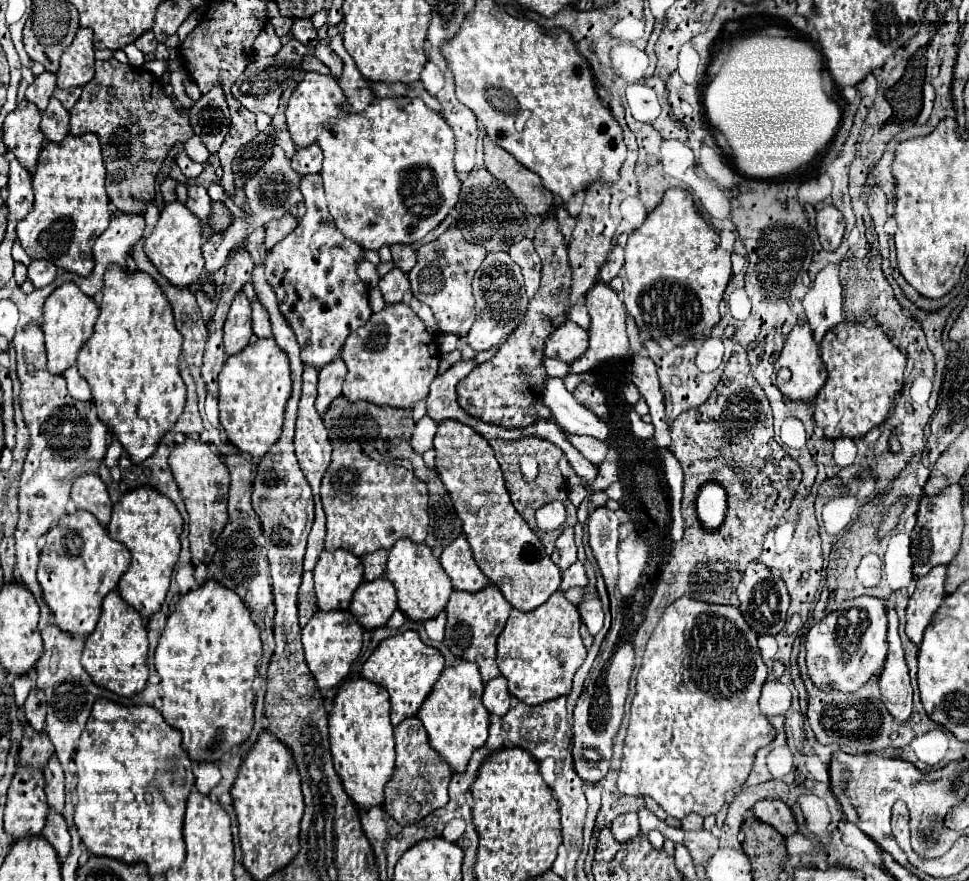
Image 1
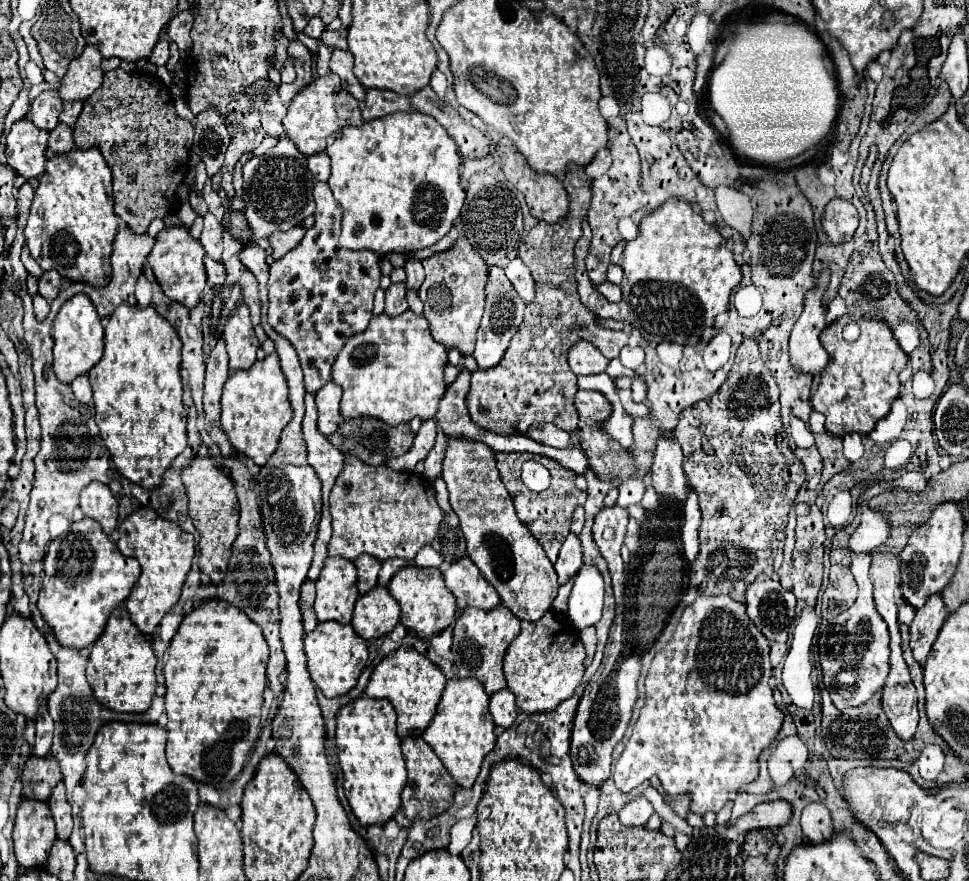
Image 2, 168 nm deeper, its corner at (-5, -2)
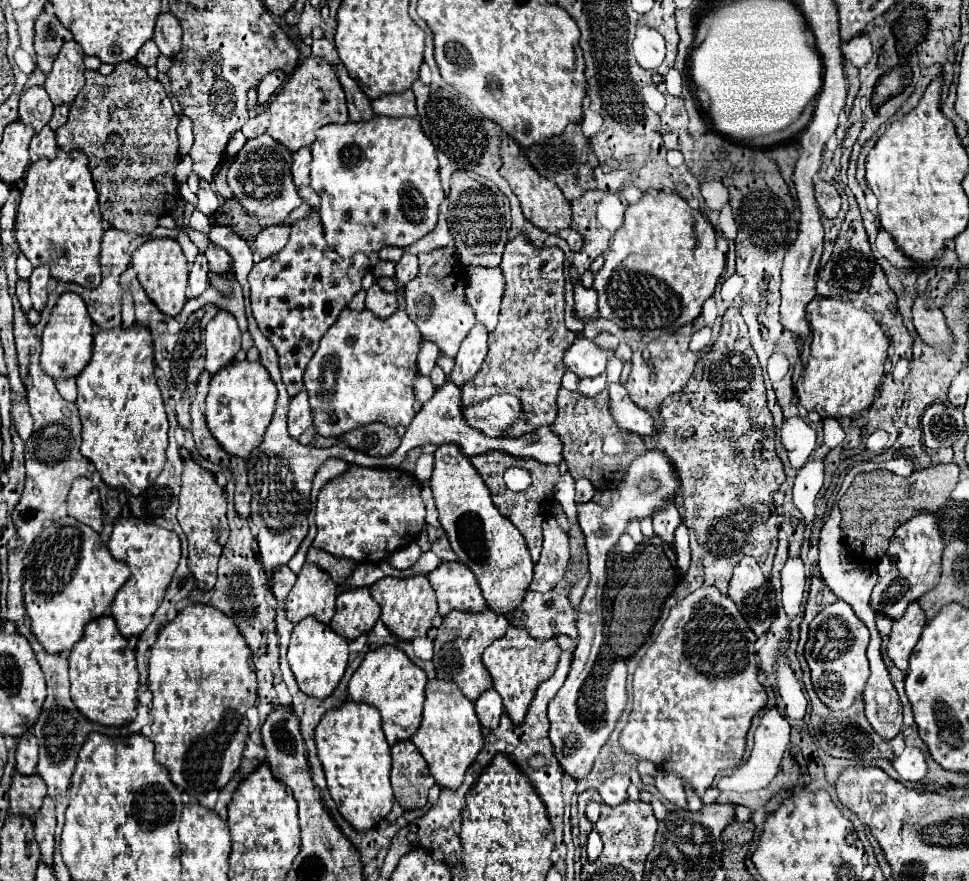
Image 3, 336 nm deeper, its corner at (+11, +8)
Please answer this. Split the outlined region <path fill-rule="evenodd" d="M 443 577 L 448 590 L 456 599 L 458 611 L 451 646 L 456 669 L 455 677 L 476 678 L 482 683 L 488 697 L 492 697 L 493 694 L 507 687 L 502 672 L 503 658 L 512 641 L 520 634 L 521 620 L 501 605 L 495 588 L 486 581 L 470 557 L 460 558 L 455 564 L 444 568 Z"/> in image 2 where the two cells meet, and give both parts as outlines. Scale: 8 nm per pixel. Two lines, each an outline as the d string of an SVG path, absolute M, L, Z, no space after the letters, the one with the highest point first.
M468 556L444 568L443 577L448 590L456 599L458 613L467 608L490 611L501 605L495 588L486 581Z
M498 605L490 611L467 608L458 613L453 631L454 640L451 650L456 669L455 677L476 678L482 683L488 697L506 688L507 683L502 672L503 658L512 641L520 634L521 620L512 615L512 612L509 612L508 608L503 605Z

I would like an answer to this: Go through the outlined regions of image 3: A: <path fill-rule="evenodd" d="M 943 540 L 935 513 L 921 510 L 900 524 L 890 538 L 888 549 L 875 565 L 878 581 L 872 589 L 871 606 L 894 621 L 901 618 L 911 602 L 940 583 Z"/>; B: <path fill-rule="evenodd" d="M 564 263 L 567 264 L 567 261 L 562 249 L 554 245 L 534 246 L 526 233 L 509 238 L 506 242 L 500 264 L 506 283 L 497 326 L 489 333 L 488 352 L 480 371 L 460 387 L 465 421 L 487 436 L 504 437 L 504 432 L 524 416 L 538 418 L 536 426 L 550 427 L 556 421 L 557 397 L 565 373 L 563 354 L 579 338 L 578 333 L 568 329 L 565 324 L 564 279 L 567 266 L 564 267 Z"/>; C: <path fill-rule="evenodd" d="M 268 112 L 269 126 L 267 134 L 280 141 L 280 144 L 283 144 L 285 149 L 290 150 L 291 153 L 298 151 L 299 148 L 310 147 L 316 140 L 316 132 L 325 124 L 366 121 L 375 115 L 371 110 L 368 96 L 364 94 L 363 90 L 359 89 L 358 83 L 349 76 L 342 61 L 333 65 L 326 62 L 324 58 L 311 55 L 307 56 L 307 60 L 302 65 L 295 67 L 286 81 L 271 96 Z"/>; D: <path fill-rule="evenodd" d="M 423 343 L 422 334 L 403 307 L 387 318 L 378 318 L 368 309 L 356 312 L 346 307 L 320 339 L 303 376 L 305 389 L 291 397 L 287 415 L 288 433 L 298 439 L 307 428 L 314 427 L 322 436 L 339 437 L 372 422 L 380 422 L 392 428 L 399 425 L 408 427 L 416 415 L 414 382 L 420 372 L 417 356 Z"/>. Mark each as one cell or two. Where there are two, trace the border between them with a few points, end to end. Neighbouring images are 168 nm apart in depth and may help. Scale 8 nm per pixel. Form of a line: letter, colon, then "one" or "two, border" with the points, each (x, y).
A: one
B: two, border (462, 405), (468, 406), (496, 394), (511, 393), (519, 400), (524, 415)
C: two, border (333, 65), (334, 73), (344, 93), (349, 120)
D: two, border (305, 389), (308, 395), (313, 426)

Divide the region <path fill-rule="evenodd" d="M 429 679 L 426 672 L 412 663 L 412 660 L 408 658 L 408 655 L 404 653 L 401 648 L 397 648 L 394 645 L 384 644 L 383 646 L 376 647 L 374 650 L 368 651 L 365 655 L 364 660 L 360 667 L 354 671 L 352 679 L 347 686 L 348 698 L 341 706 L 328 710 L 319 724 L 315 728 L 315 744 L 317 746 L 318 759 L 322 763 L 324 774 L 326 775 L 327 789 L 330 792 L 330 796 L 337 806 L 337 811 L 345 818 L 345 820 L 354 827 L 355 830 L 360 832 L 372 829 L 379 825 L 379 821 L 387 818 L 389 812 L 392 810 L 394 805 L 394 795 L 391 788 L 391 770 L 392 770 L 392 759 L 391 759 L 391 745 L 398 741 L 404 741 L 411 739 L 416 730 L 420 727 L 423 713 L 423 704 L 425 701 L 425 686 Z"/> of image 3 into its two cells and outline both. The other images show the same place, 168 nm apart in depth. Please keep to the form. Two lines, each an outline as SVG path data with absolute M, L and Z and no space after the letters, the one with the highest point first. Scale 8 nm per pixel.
M384 644L368 651L347 686L349 700L375 706L381 714L382 728L388 744L411 739L420 727L425 701L426 672L412 663L401 648Z
M346 699L341 706L328 710L315 728L315 744L318 759L322 763L326 775L327 789L337 806L337 811L345 820L360 832L379 825L379 821L387 818L394 805L391 788L391 745L383 733L381 714L375 706L364 702Z

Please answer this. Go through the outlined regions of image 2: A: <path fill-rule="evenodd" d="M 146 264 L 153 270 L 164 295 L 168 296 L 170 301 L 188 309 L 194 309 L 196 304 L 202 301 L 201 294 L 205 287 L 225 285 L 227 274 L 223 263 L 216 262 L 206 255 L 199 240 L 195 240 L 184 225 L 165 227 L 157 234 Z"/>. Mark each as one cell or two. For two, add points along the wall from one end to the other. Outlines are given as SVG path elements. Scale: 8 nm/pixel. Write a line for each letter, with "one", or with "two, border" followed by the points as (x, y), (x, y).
A: two, border (205, 254), (202, 261), (208, 285)

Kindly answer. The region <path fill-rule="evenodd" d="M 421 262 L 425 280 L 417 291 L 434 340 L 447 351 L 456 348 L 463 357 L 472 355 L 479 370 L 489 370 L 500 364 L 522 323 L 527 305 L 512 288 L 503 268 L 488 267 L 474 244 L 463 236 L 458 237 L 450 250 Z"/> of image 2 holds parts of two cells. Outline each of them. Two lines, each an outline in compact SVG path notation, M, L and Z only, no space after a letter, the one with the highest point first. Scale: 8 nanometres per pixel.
M460 236L450 250L434 254L421 262L425 280L417 291L423 303L423 316L430 324L434 340L447 351L456 348L463 357L471 356L485 308L485 287L489 271L486 261L478 254L473 243Z
M498 266L489 267L485 287L485 308L477 330L475 349L471 354L476 360L479 370L489 370L500 364L512 336L522 323L526 305L527 303L518 297L515 288L512 288L512 283L508 281L503 268Z

